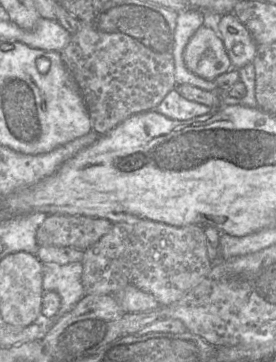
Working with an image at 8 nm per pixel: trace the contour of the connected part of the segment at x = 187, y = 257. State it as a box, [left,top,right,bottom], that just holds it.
[82,219,214,306]

